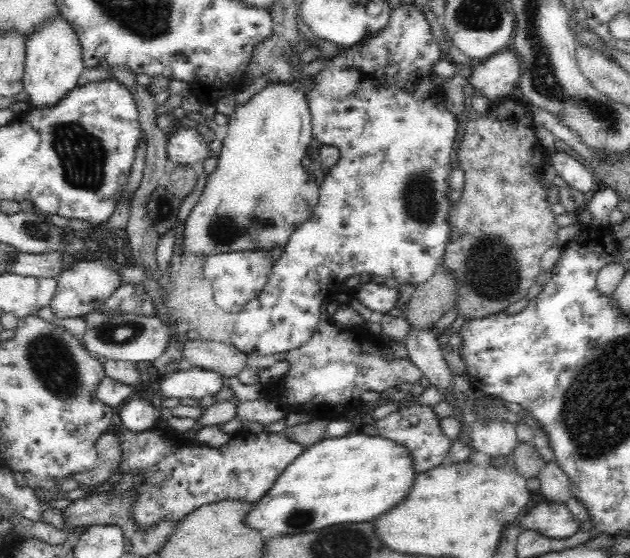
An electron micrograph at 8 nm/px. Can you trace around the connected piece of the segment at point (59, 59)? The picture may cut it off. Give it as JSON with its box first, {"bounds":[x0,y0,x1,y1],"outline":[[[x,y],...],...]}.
{"bounds":[23,16,86,108],"outline":[[[56,16],[54,20],[39,24],[25,39],[25,71],[23,90],[29,108],[53,107],[71,90],[79,86],[78,79],[86,69],[82,60],[81,42],[70,23]]]}

